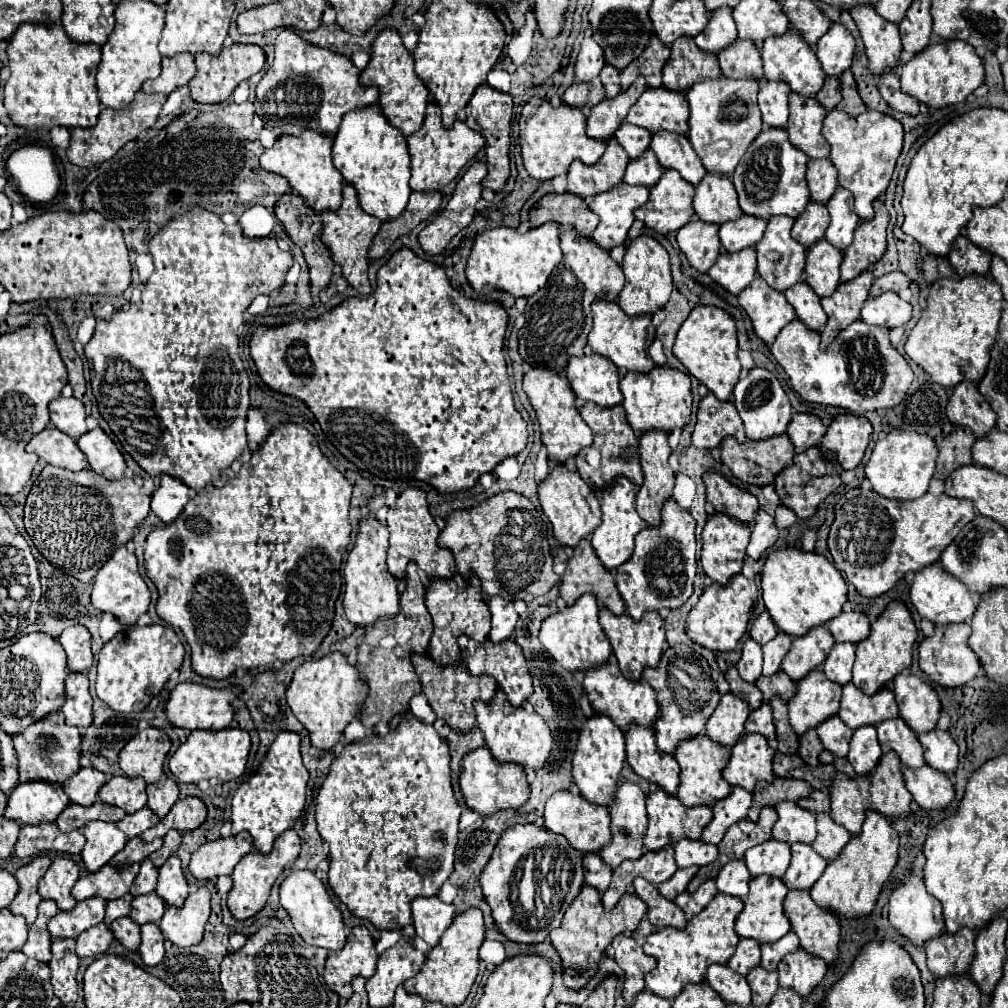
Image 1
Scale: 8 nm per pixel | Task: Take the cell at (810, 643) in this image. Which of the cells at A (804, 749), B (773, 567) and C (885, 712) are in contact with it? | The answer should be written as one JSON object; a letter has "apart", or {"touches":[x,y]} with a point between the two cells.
{"A":"apart","B":{"touches":[809,630]},"C":"apart"}

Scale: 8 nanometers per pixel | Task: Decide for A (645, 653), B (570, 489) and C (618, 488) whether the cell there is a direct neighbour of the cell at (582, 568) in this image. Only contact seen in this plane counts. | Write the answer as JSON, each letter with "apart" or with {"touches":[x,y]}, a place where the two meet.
{"A":{"touches":[610,610]},"B":{"touches":[581,540]},"C":{"touches":[598,557]}}

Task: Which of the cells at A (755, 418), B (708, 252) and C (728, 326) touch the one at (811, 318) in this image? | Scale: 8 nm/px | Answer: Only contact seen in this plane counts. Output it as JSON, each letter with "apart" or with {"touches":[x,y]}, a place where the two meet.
{"A":"apart","B":"apart","C":"apart"}

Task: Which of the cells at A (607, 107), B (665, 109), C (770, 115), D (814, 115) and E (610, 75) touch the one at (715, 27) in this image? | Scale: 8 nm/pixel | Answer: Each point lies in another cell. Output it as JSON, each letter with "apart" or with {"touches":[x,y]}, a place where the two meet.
{"A":"apart","B":"apart","C":"apart","D":"apart","E":"apart"}

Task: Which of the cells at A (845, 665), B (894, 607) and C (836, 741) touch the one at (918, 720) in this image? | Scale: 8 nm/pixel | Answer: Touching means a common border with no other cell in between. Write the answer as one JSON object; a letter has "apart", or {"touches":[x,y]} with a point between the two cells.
{"A":"apart","B":{"touches":[896,675]},"C":"apart"}

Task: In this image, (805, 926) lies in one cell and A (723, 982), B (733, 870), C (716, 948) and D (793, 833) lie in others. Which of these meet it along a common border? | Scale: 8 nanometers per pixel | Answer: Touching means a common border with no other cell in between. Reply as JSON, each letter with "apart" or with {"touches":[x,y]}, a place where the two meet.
{"A":"apart","B":"apart","C":"apart","D":"apart"}

